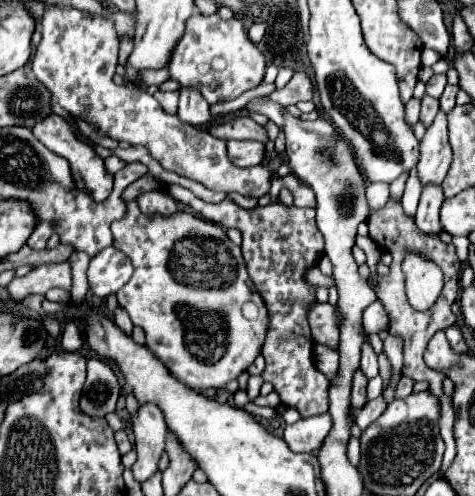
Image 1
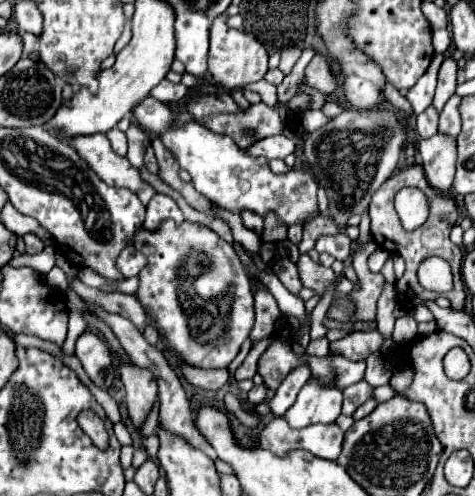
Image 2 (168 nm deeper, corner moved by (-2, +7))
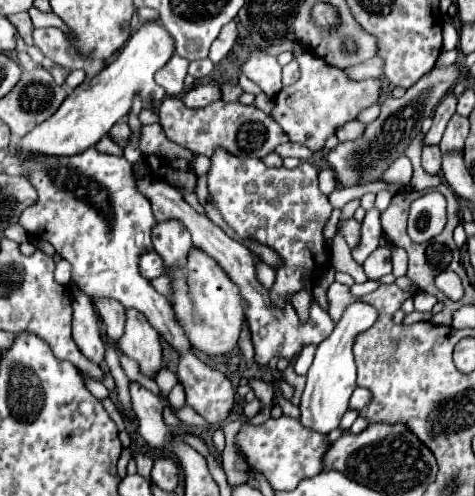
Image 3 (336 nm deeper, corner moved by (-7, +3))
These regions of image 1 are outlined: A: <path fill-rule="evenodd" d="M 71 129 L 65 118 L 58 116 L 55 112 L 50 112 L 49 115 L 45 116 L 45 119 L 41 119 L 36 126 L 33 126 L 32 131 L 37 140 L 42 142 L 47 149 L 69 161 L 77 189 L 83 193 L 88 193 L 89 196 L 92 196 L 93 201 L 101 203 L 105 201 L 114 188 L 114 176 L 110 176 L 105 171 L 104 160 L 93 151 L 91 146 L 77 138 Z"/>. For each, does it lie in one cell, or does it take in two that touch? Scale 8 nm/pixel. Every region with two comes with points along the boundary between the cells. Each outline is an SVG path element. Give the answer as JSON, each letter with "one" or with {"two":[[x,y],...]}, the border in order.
{"A":"one"}

